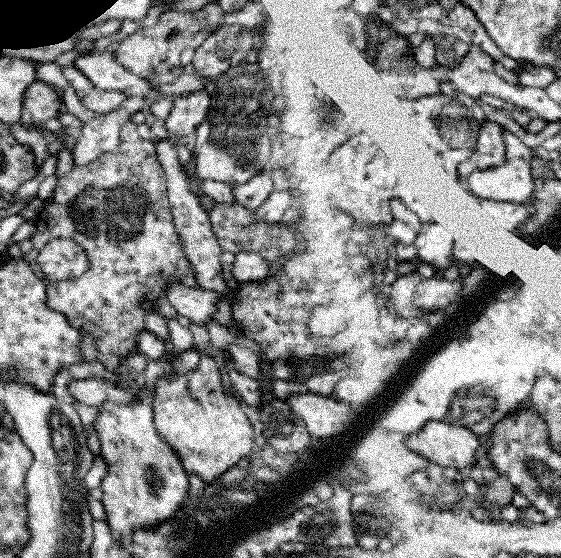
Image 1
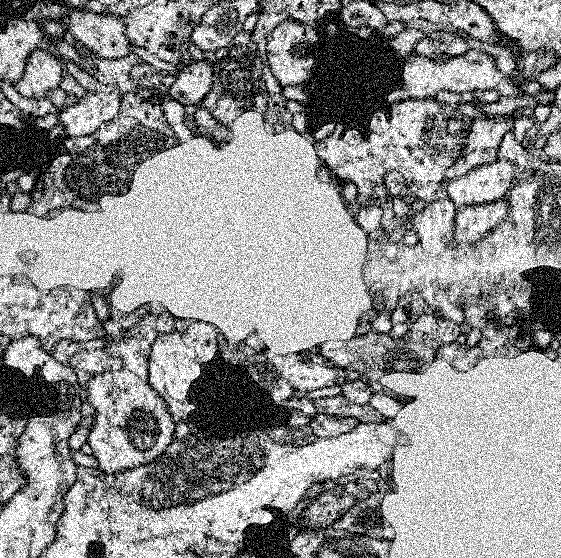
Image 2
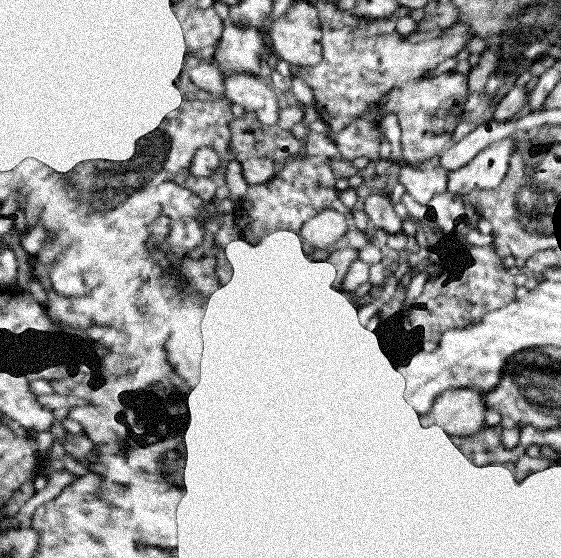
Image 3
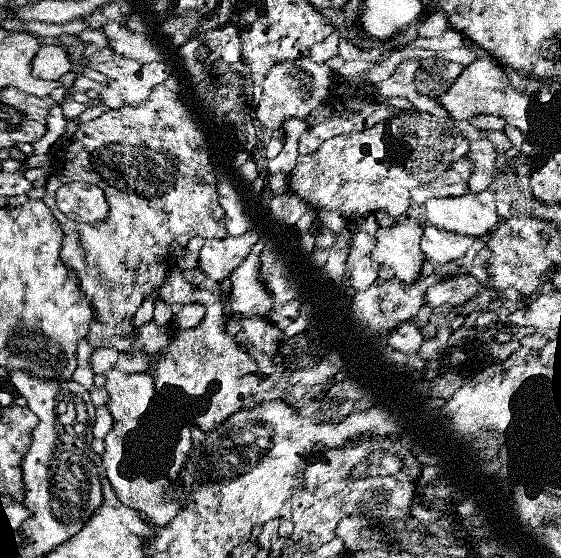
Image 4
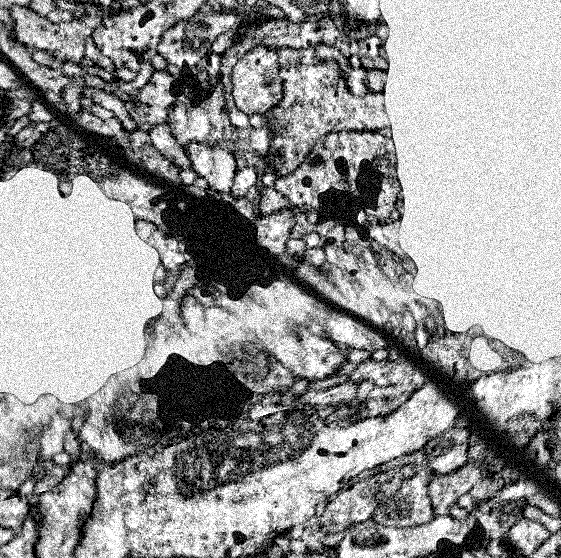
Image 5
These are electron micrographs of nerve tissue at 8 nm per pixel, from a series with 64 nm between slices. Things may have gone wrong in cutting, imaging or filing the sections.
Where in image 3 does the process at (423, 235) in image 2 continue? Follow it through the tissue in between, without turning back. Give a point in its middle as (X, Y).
(425, 183)

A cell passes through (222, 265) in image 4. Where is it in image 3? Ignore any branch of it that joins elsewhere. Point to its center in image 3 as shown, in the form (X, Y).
(179, 202)

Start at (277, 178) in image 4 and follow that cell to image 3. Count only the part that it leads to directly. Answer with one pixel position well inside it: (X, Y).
(319, 144)

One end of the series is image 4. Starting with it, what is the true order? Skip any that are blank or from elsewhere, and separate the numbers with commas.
4, 1, 2, 5, 3

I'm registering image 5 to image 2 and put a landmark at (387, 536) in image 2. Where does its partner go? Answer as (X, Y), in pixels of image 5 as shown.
(415, 521)

